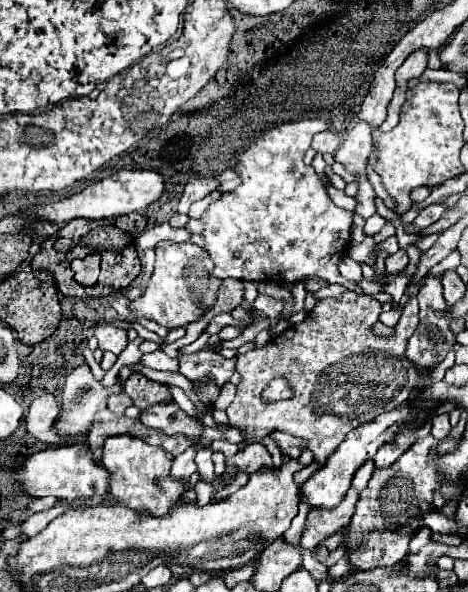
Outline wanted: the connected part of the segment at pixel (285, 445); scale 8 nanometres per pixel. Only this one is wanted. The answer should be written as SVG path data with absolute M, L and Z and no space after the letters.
M271 432L269 436L277 442L281 454L291 456L291 458L299 458L301 446L305 446L305 440L301 440L301 438L297 438L297 436L291 436L291 434L287 434L287 432Z

